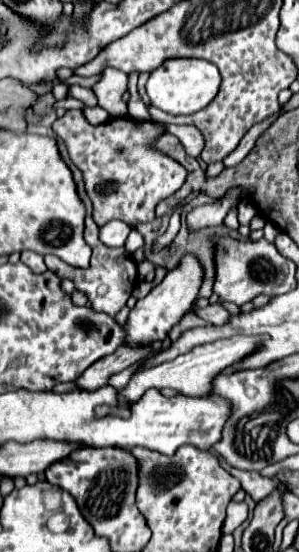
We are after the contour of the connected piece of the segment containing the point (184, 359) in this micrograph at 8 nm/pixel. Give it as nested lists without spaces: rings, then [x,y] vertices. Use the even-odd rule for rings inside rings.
[[[236,335],[232,339],[220,339],[214,343],[204,343],[194,347],[192,351],[178,355],[174,361],[166,361],[160,363],[156,367],[148,367],[142,371],[136,371],[128,383],[128,387],[124,387],[118,393],[118,407],[96,407],[96,417],[106,417],[106,413],[118,415],[118,417],[128,417],[128,407],[132,403],[136,403],[148,389],[174,389],[182,395],[190,395],[190,397],[204,397],[208,393],[212,393],[212,385],[214,379],[218,375],[224,373],[224,369],[240,363],[240,359],[248,357],[250,353],[254,353],[258,347],[262,345],[262,337],[246,337],[246,335]]]

